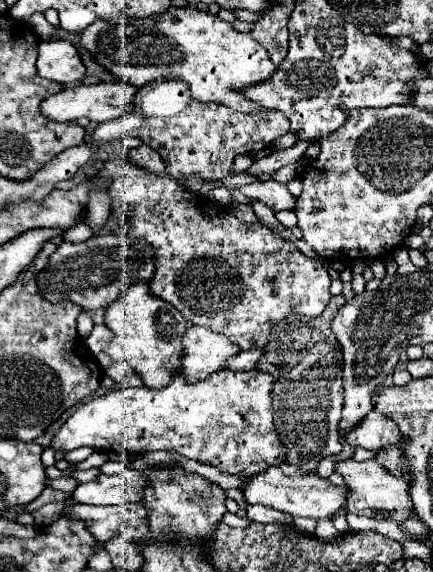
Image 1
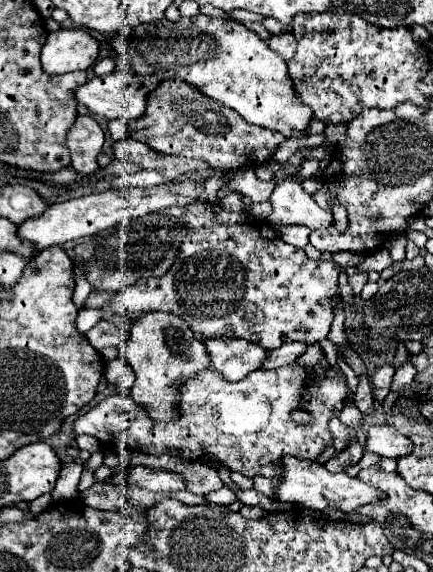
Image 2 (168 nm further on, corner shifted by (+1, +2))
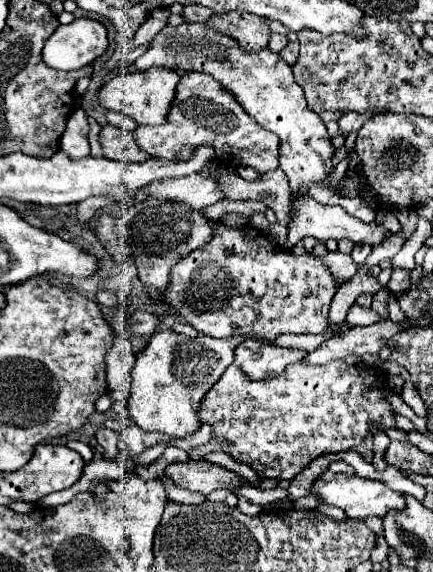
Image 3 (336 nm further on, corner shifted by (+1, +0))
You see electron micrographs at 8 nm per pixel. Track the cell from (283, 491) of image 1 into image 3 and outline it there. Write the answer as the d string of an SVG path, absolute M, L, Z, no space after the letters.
M325 471L315 483L313 491L317 491L327 505L341 507L347 517L353 519L365 519L369 515L375 517L385 517L389 511L403 511L405 509L405 495L389 489L385 483L375 481L375 479L363 479L359 475L345 475L345 473L333 473Z

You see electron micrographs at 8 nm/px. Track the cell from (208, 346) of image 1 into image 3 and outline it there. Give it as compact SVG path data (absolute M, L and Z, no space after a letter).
M245 339L235 349L235 365L241 367L251 379L273 379L283 375L289 363L301 361L307 351L277 347L255 339Z

